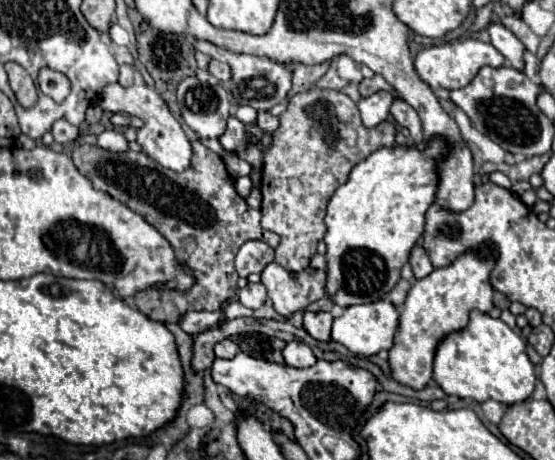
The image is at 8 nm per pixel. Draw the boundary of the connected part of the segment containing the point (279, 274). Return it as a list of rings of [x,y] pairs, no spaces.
[[[276,262],[268,264],[262,270],[262,284],[268,290],[268,298],[274,310],[286,318],[294,312],[304,310],[308,304],[326,296],[324,292],[326,272],[306,268],[300,274],[288,272]]]

